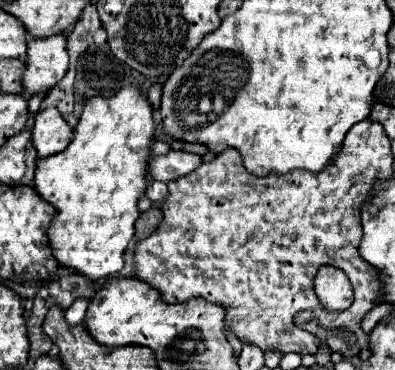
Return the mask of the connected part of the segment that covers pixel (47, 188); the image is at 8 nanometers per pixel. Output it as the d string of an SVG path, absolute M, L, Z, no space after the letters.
M126 84L110 98L90 98L68 148L38 160L34 188L58 210L50 226L50 246L62 266L90 280L122 270L124 250L134 238L134 222L140 216L138 200L148 188L148 164L154 142L154 108L134 84Z

